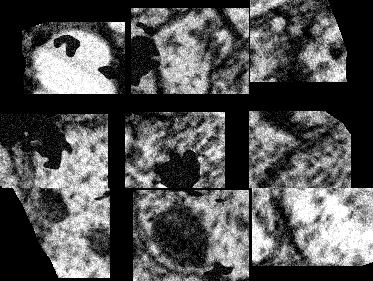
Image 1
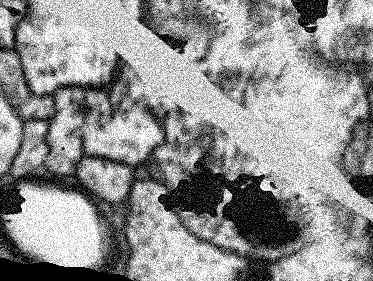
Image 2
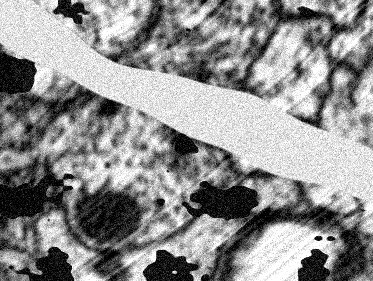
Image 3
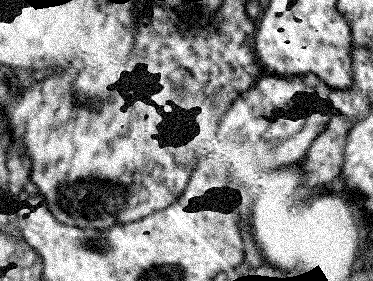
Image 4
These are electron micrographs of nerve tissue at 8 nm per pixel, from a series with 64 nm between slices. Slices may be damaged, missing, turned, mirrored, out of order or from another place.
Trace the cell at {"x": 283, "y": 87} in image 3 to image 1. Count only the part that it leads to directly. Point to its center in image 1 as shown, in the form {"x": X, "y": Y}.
{"x": 186, "y": 51}

